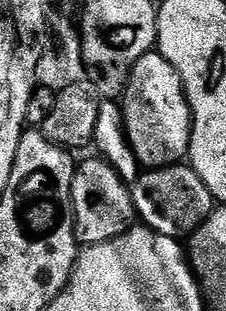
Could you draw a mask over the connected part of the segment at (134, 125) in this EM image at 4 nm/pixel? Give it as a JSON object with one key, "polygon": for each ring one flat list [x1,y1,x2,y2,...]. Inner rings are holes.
{"polygon":[[159,52,144,54,133,65,123,95,125,131,142,167,176,166,189,153,193,114,179,72]]}

